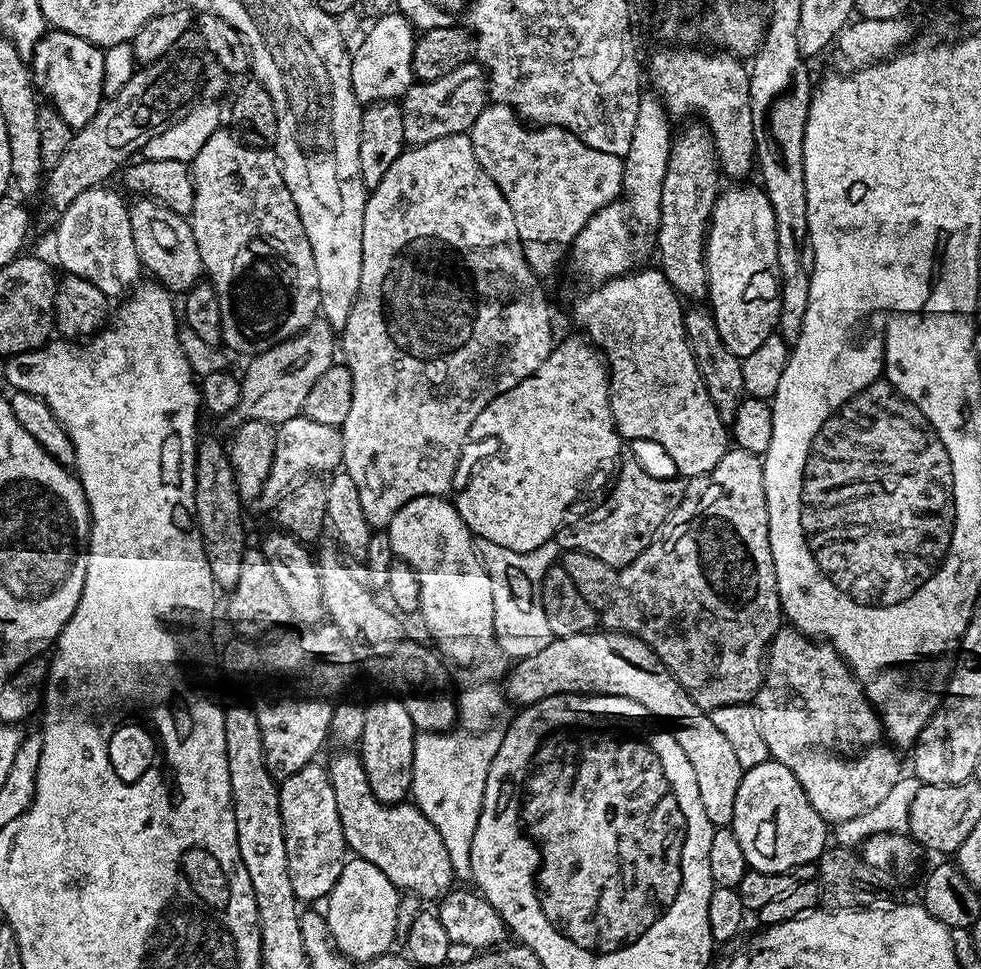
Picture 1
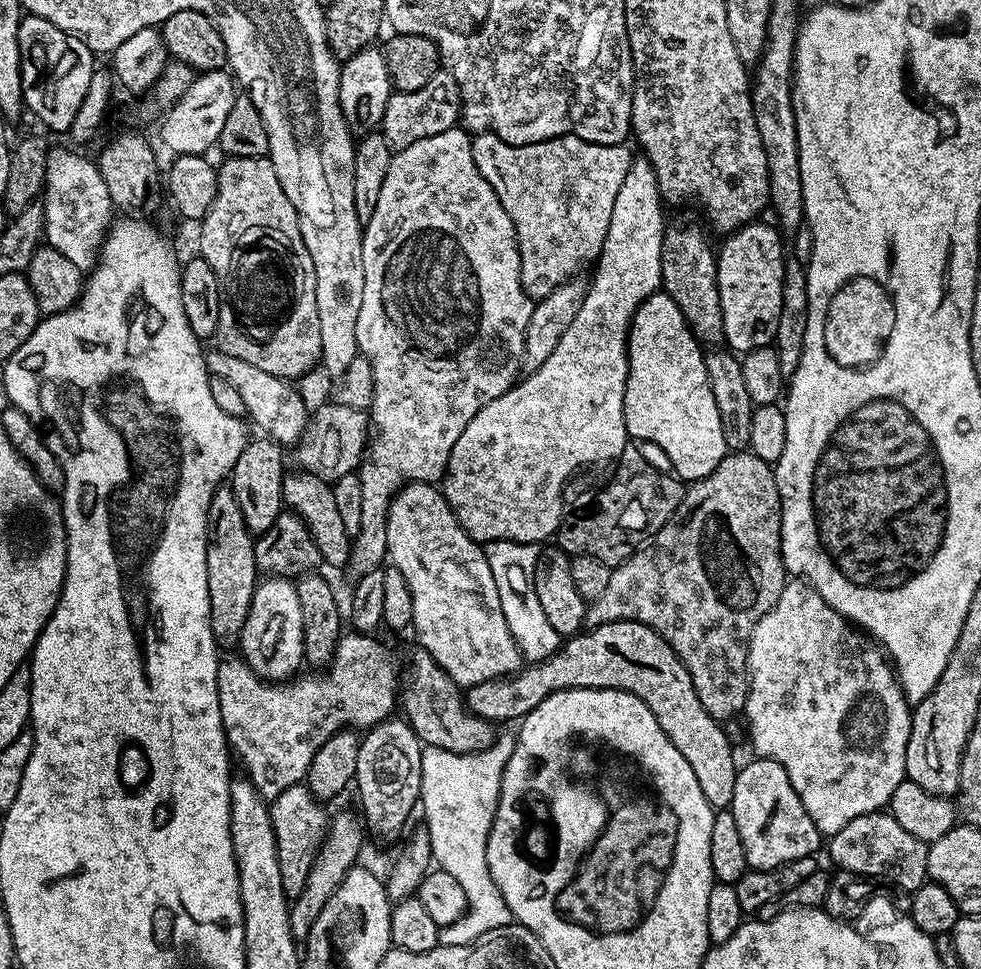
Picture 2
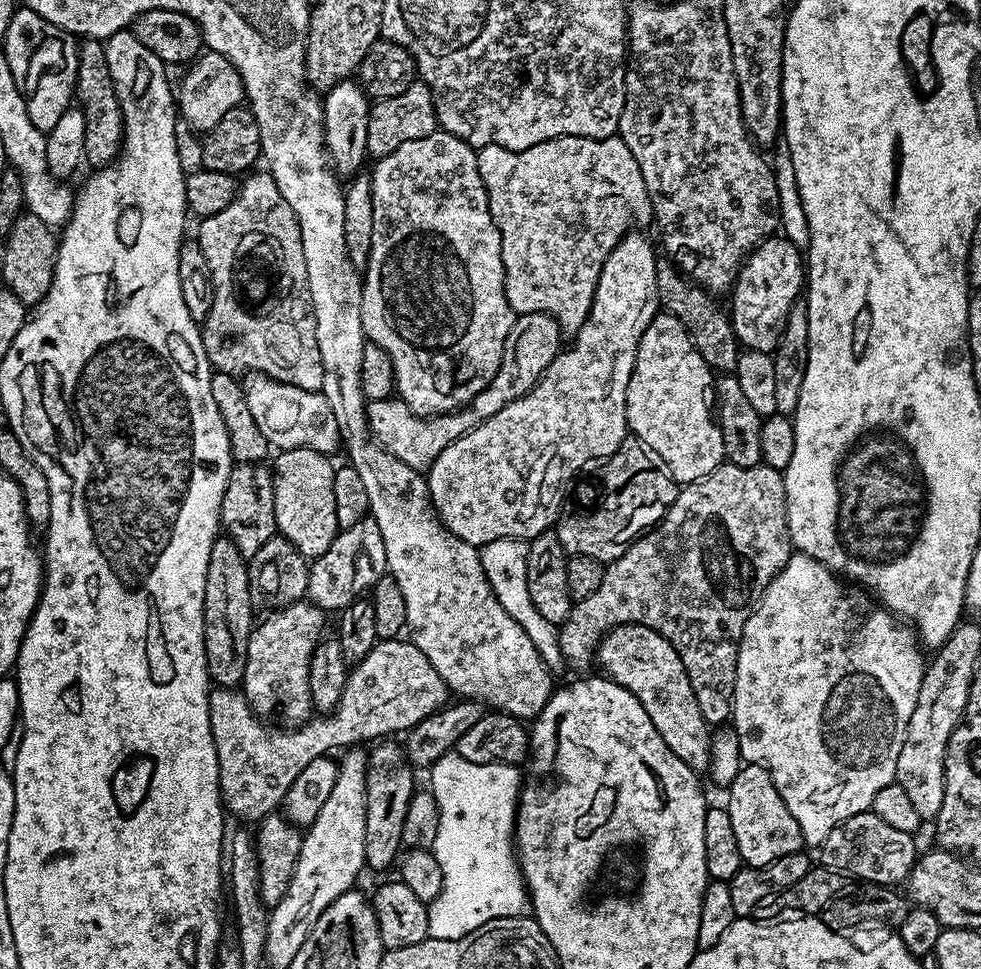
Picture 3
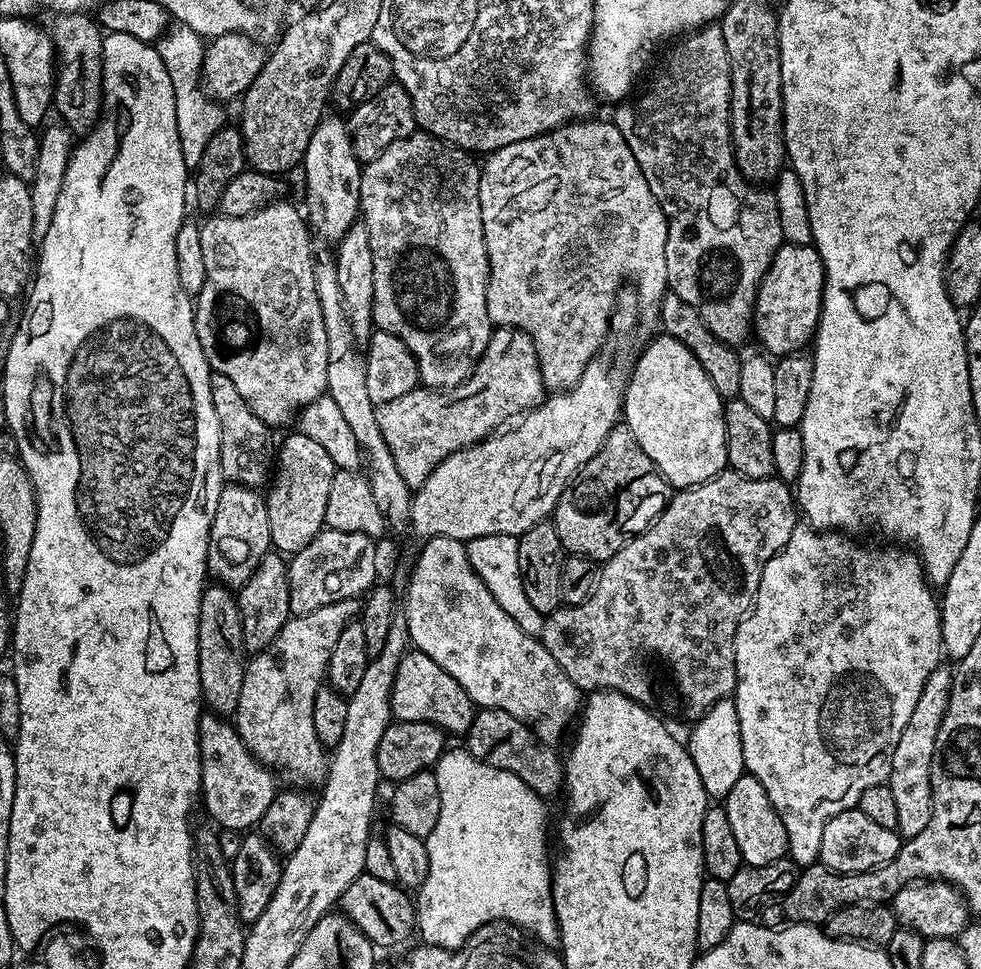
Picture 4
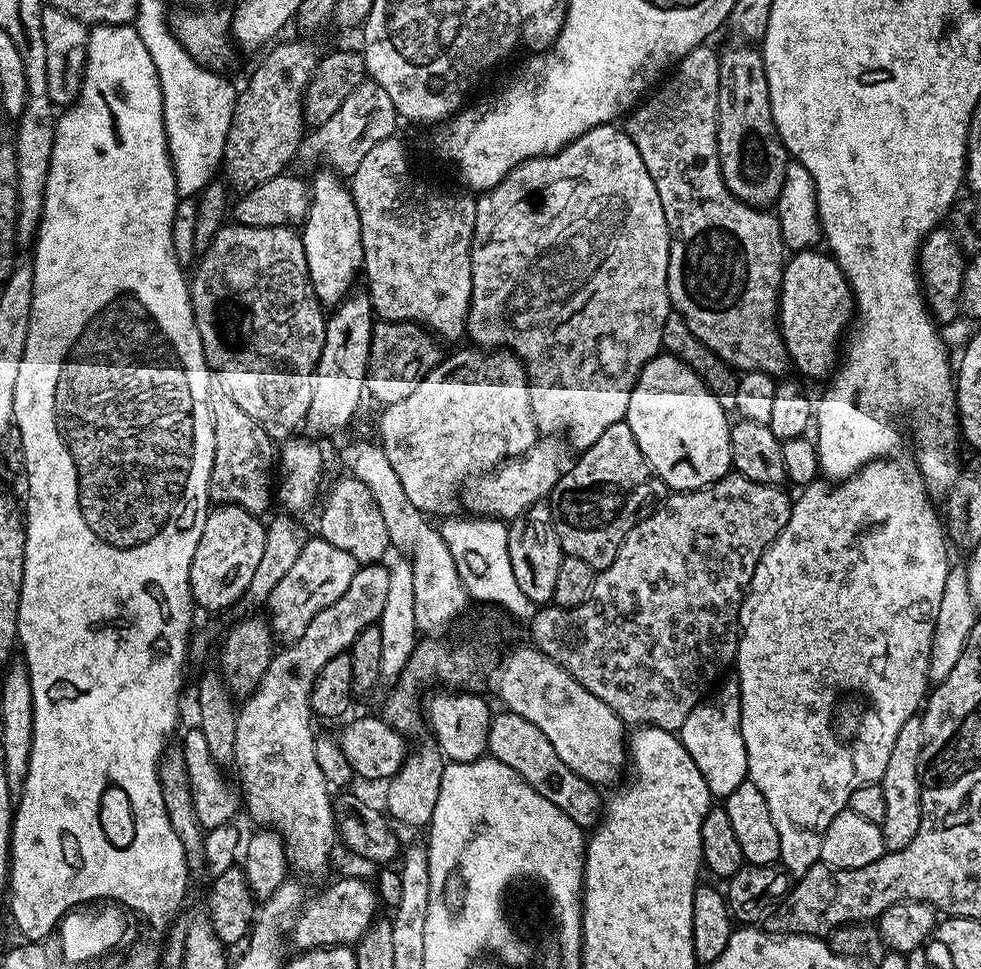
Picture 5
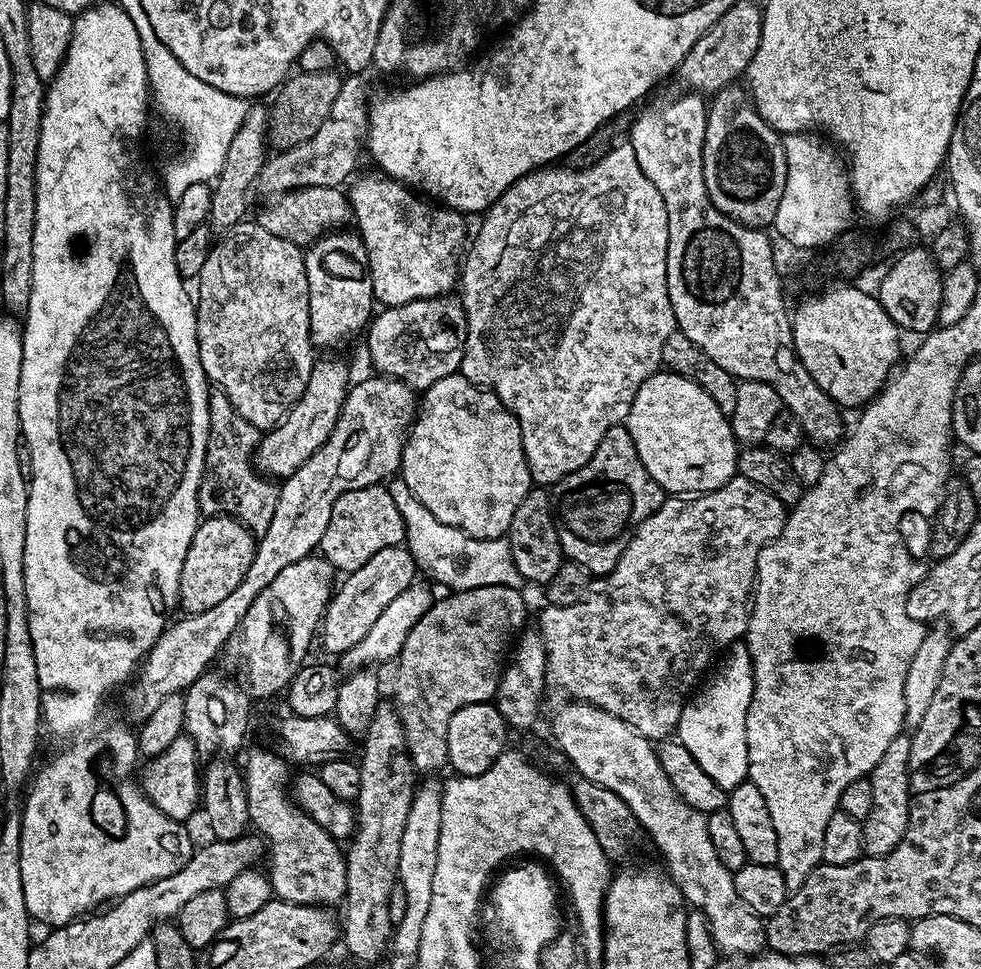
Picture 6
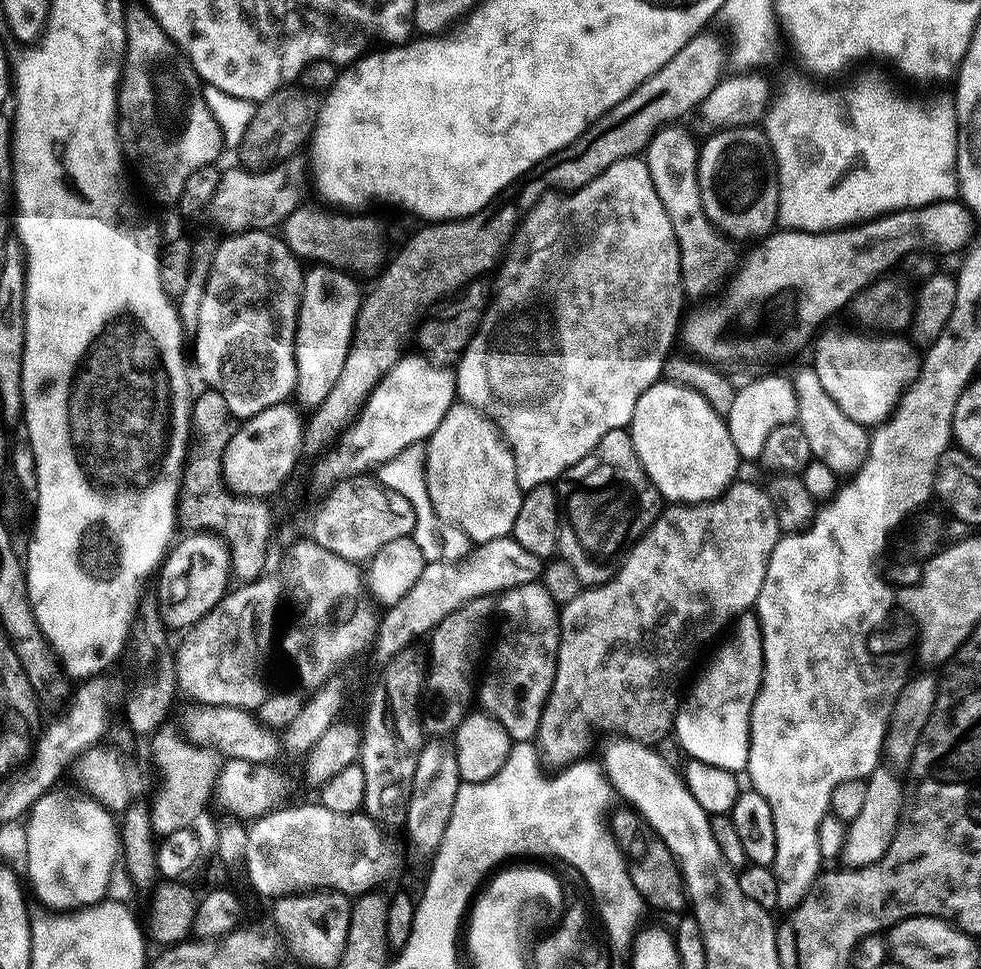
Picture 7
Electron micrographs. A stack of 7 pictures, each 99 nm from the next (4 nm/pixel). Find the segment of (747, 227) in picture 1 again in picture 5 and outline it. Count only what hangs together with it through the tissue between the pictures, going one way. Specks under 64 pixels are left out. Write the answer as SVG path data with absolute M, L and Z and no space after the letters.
M800 250L787 257L780 283L780 314L778 319L780 333L788 351L788 358L794 368L797 368L804 376L826 375L825 377L827 377L837 367L838 345L841 343L846 329L853 323L854 301L852 287L848 284L848 279L844 277L844 272L838 267L836 261L827 251L816 251Z

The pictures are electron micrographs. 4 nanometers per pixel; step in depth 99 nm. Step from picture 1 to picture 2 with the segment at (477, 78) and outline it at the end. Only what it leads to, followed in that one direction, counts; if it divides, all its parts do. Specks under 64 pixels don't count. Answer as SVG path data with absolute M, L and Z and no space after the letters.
M441 70L434 74L434 78L430 78L430 82L426 82L426 86L422 86L422 90L393 91L392 97L386 102L379 131L384 133L386 142L393 150L399 150L422 138L442 134L442 130L457 127L459 120L460 91L452 75Z

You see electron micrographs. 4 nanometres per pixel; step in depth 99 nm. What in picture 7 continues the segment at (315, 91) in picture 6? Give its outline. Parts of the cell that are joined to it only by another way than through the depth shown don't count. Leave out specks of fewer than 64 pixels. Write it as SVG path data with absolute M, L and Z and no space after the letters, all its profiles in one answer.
M301 86L279 88L270 98L256 104L256 112L250 118L250 126L242 138L238 155L245 169L263 170L277 162L288 162L292 155L313 139L320 118L322 100L315 91Z

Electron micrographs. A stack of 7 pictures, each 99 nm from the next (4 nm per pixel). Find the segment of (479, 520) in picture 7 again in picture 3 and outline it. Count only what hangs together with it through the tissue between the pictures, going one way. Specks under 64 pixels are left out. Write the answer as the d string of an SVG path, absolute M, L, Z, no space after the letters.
M525 312L517 315L512 323L510 334L506 338L506 346L502 354L502 362L498 366L498 374L490 382L490 386L483 388L471 402L454 412L443 412L440 416L419 416L406 406L406 402L399 398L386 400L369 400L368 426L373 437L383 444L389 452L395 454L399 460L406 462L406 466L427 470L442 454L446 446L454 443L459 436L472 428L477 428L483 420L489 420L498 410L502 410L510 402L525 396L529 390L544 376L544 372L554 362L554 358L562 351L562 333L558 322L546 312Z

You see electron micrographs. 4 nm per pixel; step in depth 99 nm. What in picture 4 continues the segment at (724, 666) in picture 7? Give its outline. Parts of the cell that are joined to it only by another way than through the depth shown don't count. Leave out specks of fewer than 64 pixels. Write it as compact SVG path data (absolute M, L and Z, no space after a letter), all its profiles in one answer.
M729 698L714 702L699 717L700 720L692 728L686 739L686 747L692 756L694 766L698 766L698 774L702 778L702 786L709 797L723 798L730 794L734 782L745 775L742 758L742 734L738 726L738 710L735 699Z

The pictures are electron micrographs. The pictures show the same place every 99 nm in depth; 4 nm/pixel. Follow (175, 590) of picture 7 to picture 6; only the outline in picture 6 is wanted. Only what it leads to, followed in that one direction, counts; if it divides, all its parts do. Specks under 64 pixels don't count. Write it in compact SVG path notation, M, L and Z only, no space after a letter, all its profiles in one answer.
M209 516L201 519L196 526L190 550L186 550L186 562L182 562L179 607L181 609L184 607L183 611L188 614L210 610L210 606L218 606L218 602L222 602L226 594L238 590L246 570L250 570L250 562L256 553L256 542L257 537L253 536L252 531L232 519L231 516Z

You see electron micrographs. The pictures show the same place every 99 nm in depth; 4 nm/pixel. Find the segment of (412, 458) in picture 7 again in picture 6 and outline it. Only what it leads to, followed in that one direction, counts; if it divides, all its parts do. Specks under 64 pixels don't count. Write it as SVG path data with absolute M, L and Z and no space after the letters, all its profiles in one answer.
M399 478L393 480L393 484L389 483L387 489L394 498L398 510L404 515L406 546L421 569L426 568L432 572L440 583L453 591L495 584L517 587L512 551L503 539L476 539L456 527L448 530L448 526L434 518L430 510L426 510L426 506L422 506L422 502L418 502L418 498L410 494L410 488L406 486L404 480Z

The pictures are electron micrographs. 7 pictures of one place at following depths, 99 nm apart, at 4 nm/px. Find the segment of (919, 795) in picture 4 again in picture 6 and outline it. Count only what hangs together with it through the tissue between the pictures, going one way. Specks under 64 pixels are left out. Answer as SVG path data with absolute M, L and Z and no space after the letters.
M901 734L886 746L882 759L878 766L870 773L870 779L874 786L874 810L870 812L870 818L862 821L864 825L864 851L870 856L885 856L890 854L902 842L902 838L908 829L910 822L910 802L912 791L910 790L911 772L908 771L910 762L911 735Z

